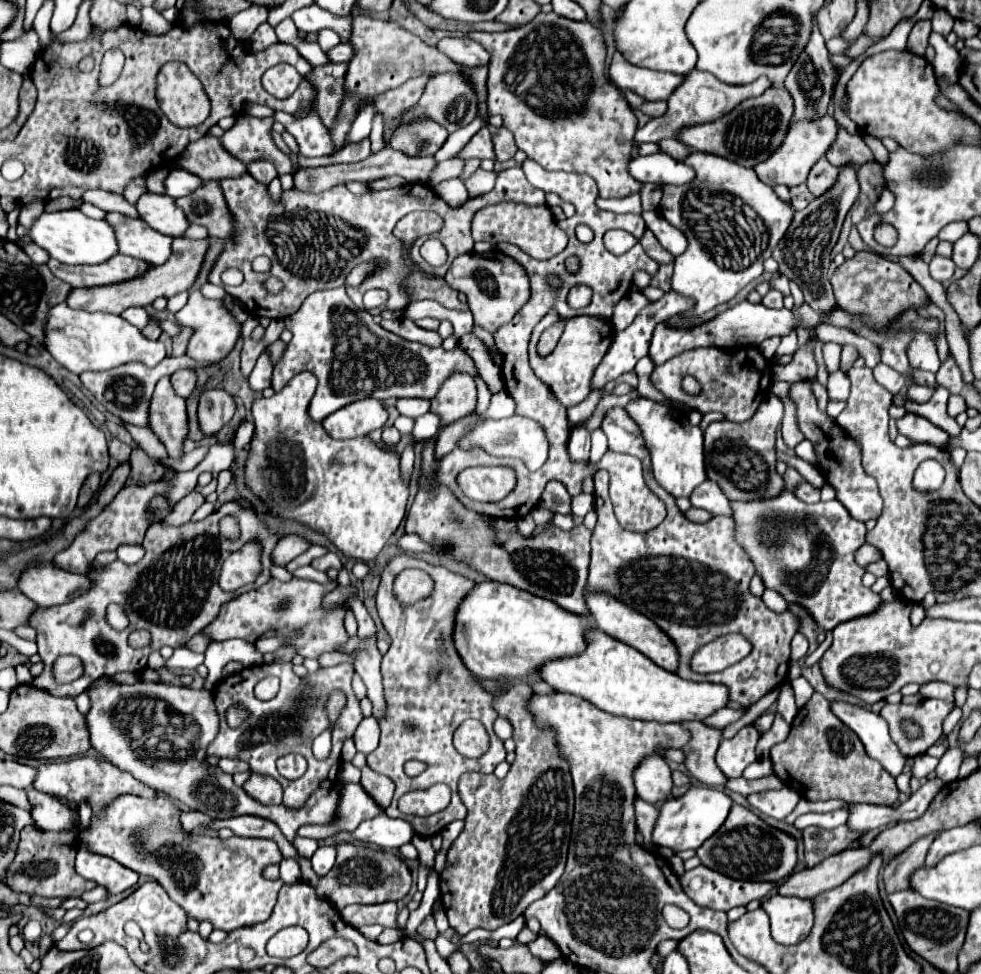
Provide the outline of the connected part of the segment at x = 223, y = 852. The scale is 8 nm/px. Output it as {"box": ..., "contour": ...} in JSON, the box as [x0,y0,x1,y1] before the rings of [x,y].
{"box":[81,794,283,932],"contour":[[[159,794],[155,800],[119,796],[111,806],[103,810],[103,814],[93,814],[89,832],[81,832],[81,842],[85,842],[91,852],[111,856],[123,866],[161,882],[171,900],[179,904],[189,918],[195,918],[199,922],[209,920],[213,928],[221,928],[225,932],[231,932],[239,926],[253,926],[265,922],[271,916],[273,906],[277,902],[277,894],[283,886],[281,880],[265,880],[261,874],[265,866],[281,862],[281,852],[277,844],[273,840],[241,836],[233,836],[229,840],[211,836],[191,836],[181,830],[177,814],[179,808],[165,794]]]}

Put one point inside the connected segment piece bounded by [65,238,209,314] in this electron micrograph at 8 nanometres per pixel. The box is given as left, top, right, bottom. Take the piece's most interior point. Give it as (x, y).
(179, 272)

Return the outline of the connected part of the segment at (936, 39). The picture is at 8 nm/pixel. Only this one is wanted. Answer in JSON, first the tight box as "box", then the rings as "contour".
{"box":[929,32,961,84],"contour":[[[931,32],[929,36],[929,44],[935,48],[937,56],[933,60],[933,68],[937,78],[941,80],[941,76],[945,76],[951,84],[957,84],[957,76],[959,76],[959,68],[961,68],[961,58],[957,48],[953,48],[943,36]]]}

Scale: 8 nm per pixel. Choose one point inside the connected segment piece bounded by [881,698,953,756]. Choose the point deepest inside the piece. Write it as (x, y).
(928, 716)

